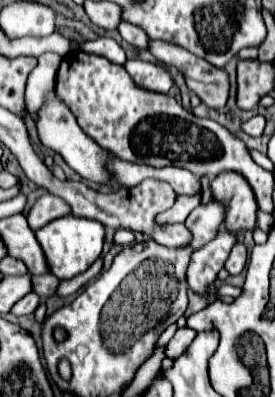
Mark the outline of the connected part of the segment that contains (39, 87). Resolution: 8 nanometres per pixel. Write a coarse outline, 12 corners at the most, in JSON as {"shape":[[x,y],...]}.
{"shape":[[53,52],[39,56],[29,74],[25,102],[39,110],[53,90],[63,58]]}

